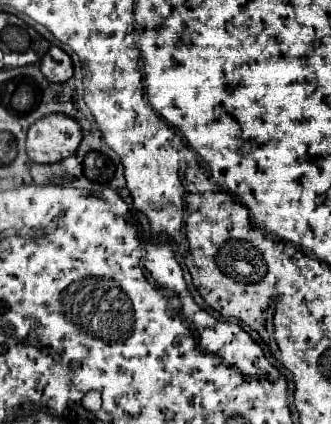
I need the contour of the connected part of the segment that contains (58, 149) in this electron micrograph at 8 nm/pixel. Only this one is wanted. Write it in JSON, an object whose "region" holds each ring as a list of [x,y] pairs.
{"region":[[[50,113],[28,129],[26,151],[32,161],[54,163],[74,155],[82,141],[80,123],[64,113]]]}

